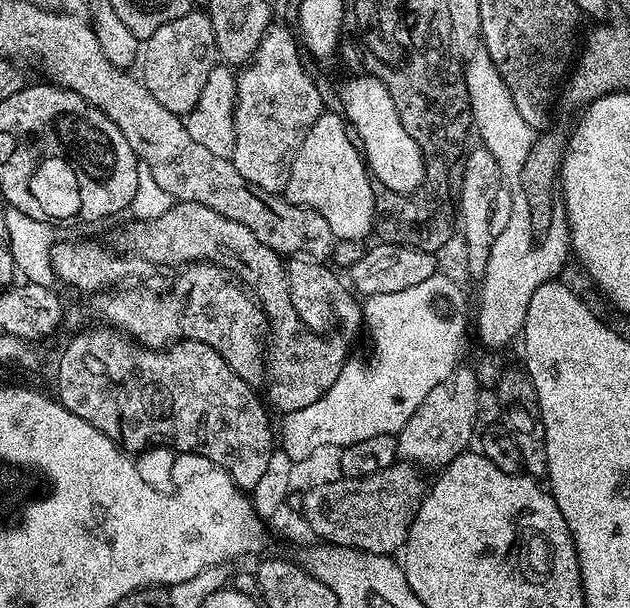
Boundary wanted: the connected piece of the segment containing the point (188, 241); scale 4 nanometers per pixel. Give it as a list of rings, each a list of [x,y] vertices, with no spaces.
[[[196,202],[175,203],[168,214],[160,214],[155,220],[134,220],[119,234],[118,240],[135,257],[143,256],[154,264],[217,264],[237,278],[262,305],[268,325],[268,351],[266,371],[270,384],[270,400],[282,411],[289,414],[312,406],[316,398],[329,390],[332,382],[340,378],[348,359],[347,337],[330,334],[323,338],[319,333],[306,327],[292,306],[288,294],[288,278],[283,257],[264,246],[251,230],[240,222],[224,218],[207,206]]]

